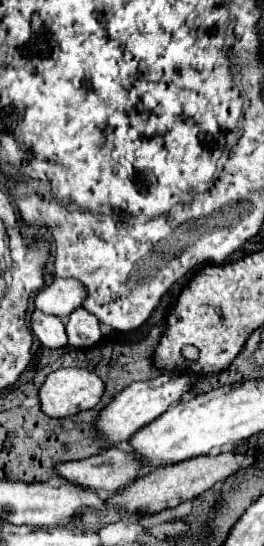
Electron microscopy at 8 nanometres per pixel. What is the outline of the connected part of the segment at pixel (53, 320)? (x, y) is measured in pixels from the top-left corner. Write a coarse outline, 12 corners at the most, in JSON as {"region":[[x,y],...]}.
{"region":[[35,310],[31,330],[47,348],[67,346],[59,316]]}

